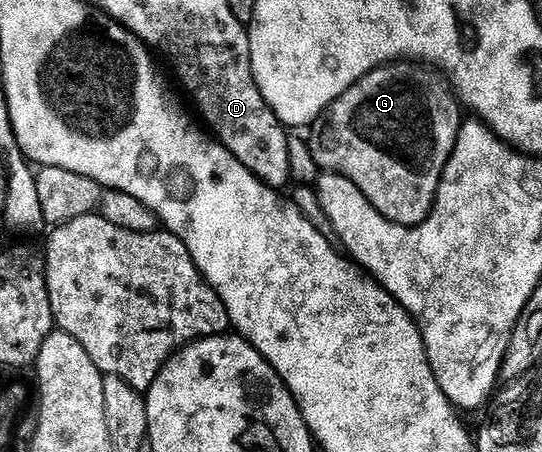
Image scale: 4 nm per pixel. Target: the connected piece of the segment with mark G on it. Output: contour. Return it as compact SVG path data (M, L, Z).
M421 62L385 64L382 68L371 70L363 78L359 78L359 82L355 82L355 86L351 86L334 104L330 104L325 109L325 115L321 117L316 125L316 128L318 127L317 133L311 136L309 140L309 148L313 151L313 157L318 169L324 170L329 174L345 176L351 182L355 182L355 186L371 202L371 206L375 206L375 210L379 210L379 214L387 217L392 224L402 224L408 228L413 228L416 224L422 224L433 212L433 203L441 185L443 170L448 166L449 156L455 150L455 142L459 138L459 130L463 123L461 112L463 113L463 105L457 99L457 93L453 91L452 84L440 71L434 70Z

